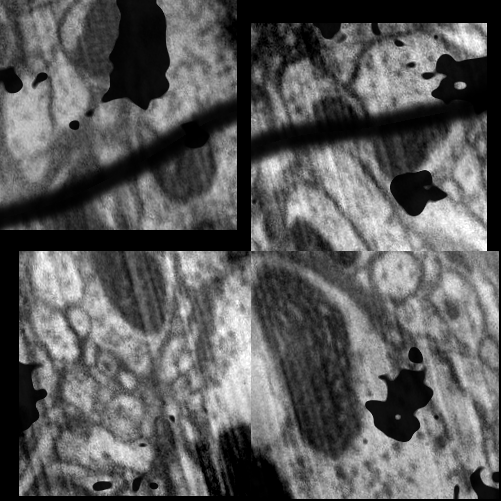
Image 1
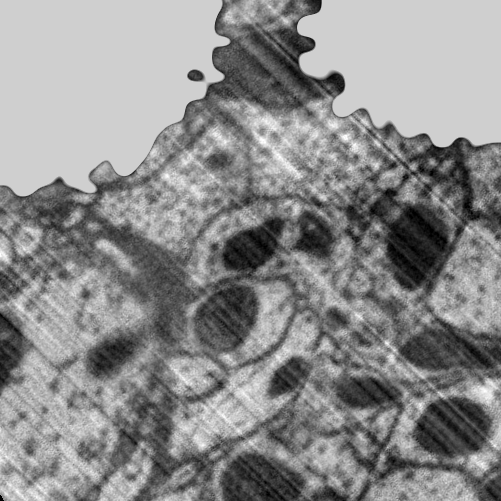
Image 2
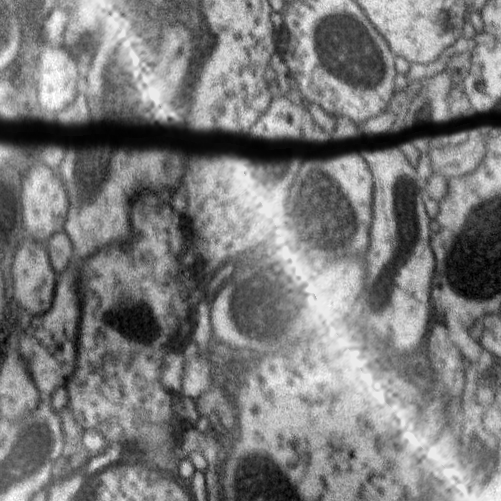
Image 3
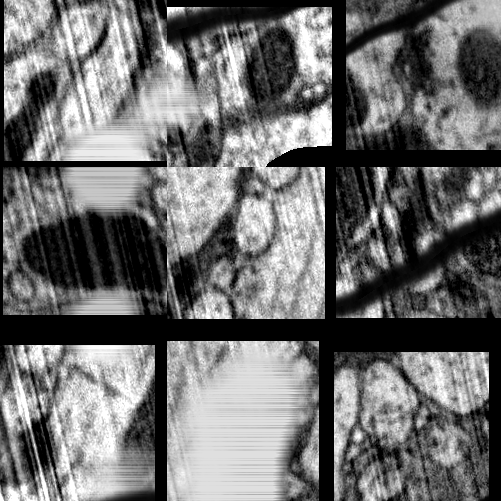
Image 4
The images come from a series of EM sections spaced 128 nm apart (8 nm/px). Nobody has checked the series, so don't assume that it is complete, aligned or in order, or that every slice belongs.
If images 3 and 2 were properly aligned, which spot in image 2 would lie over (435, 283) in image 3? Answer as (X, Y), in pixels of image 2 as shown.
(210, 455)

